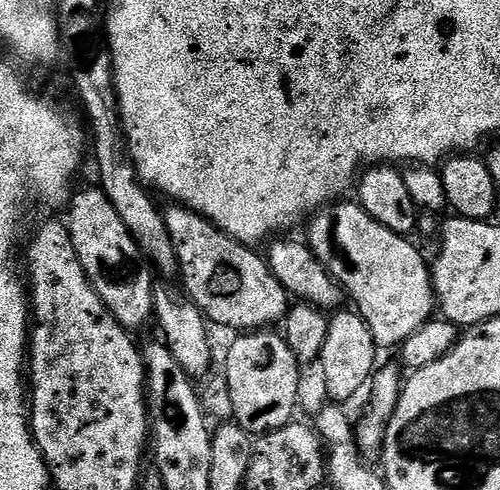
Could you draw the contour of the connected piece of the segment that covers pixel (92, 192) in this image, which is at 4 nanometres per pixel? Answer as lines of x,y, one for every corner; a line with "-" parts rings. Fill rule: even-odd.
99,186
77,190
70,197
67,209
67,231
89,283
123,328
129,331
142,328
153,318
156,283
141,247

